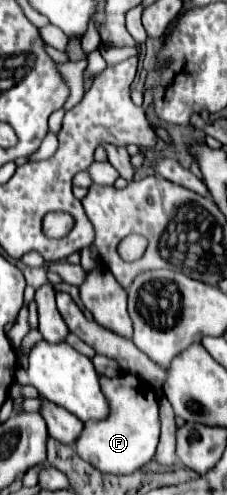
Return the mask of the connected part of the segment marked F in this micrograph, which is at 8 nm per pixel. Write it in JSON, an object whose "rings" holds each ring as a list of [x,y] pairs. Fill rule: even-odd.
{"rings":[[[123,373],[115,379],[101,377],[101,385],[111,405],[111,417],[97,423],[85,423],[81,439],[77,439],[75,443],[77,453],[81,455],[81,459],[89,461],[93,467],[105,473],[127,475],[141,469],[155,455],[161,427],[157,395],[153,387],[149,387],[149,383],[129,373]]]}

